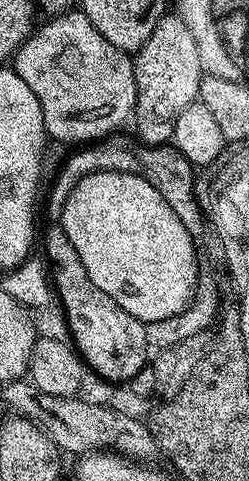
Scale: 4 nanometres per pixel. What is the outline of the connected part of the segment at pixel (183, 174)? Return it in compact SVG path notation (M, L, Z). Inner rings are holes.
M112 133L105 139L95 142L100 147L114 147L114 151L126 151L126 155L134 159L134 167L114 167L111 171L132 172L134 175L144 177L183 222L198 253L198 281L189 306L176 317L149 320L145 324L146 353L148 359L153 361L168 348L178 346L194 336L207 332L212 327L210 325L215 321L220 309L219 277L226 267L228 243L206 216L197 200L194 185L196 171L193 164L171 144L145 144L133 136L130 138L122 134Z

